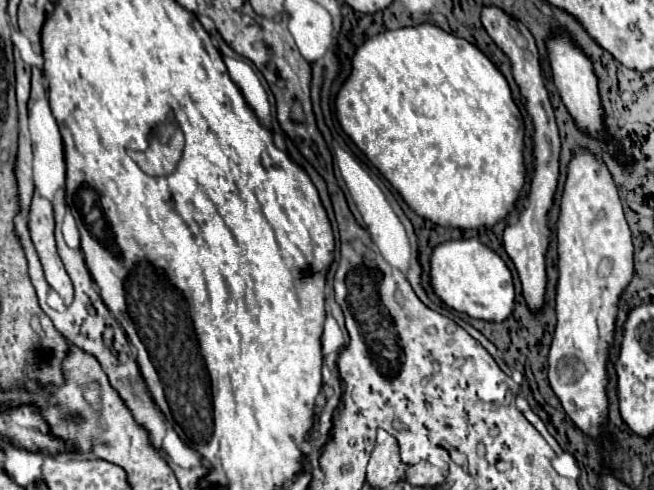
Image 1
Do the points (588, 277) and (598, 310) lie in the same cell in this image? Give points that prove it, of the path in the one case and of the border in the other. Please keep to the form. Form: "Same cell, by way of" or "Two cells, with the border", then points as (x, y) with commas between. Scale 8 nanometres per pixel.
Same cell, by way of (593, 287)

